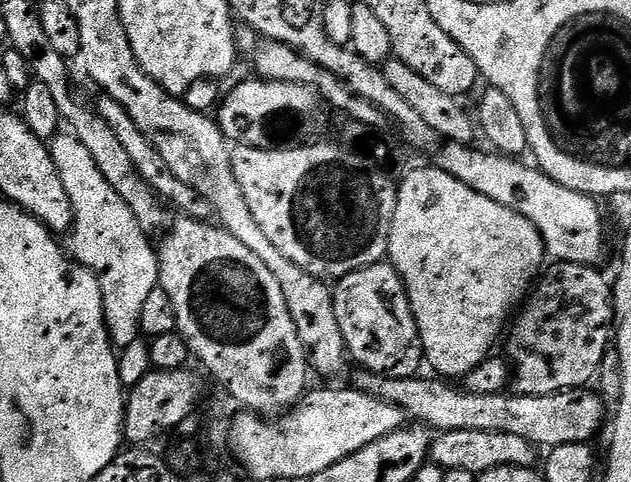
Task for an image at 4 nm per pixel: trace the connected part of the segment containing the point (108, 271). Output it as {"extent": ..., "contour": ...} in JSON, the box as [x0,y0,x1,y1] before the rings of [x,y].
{"extent":[50,130,160,349],"contour":[[[64,130],[50,141],[50,149],[58,175],[70,198],[73,207],[73,224],[70,231],[72,238],[71,251],[77,252],[79,263],[85,268],[92,269],[92,273],[100,279],[100,289],[104,299],[104,322],[108,325],[108,339],[117,349],[123,349],[142,336],[140,323],[142,322],[142,308],[150,292],[158,287],[160,282],[160,258],[154,244],[151,244],[149,233],[138,226],[138,218],[130,214],[130,206],[118,198],[118,194],[102,178],[102,170],[94,166],[94,158],[90,158],[90,150],[82,146],[82,142],[71,131]]]}

